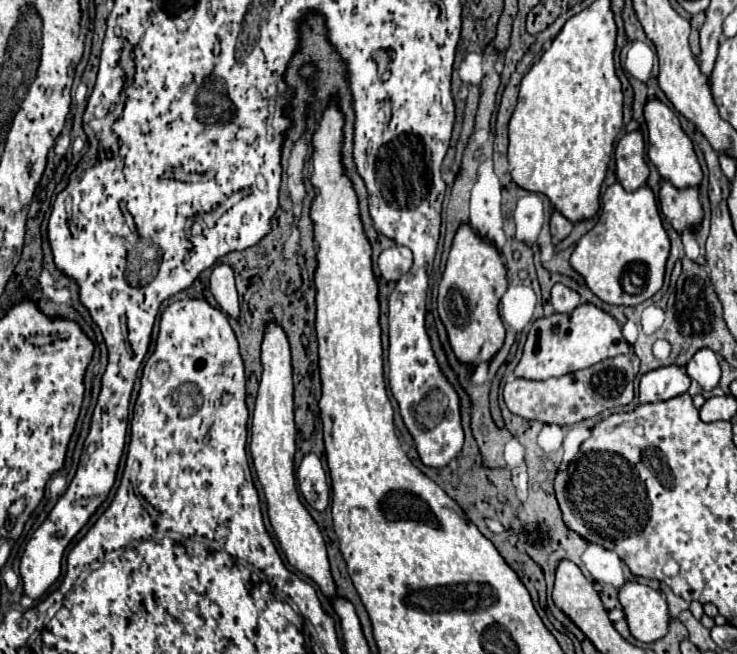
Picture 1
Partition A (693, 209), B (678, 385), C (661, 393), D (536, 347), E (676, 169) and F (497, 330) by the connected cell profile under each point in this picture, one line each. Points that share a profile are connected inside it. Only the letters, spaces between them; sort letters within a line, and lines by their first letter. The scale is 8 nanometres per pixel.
A
B C
D
E
F

